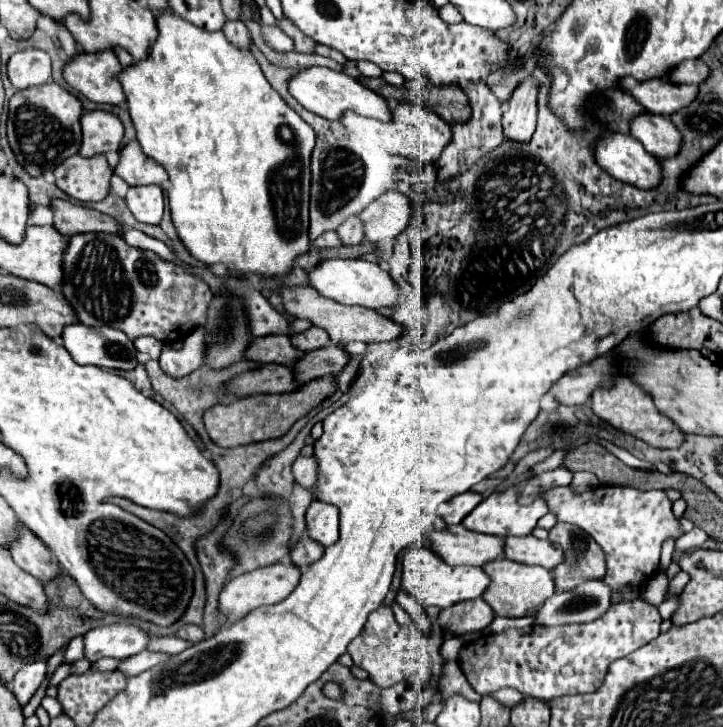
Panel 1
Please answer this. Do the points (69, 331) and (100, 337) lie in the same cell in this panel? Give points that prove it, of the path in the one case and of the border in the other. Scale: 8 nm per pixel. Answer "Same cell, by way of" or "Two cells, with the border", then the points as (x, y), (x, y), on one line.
Same cell, by way of (87, 341)

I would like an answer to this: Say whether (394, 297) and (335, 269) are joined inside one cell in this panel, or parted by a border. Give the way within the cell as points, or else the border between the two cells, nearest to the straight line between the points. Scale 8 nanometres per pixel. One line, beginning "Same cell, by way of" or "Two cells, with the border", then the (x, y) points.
Same cell, by way of (370, 295)

